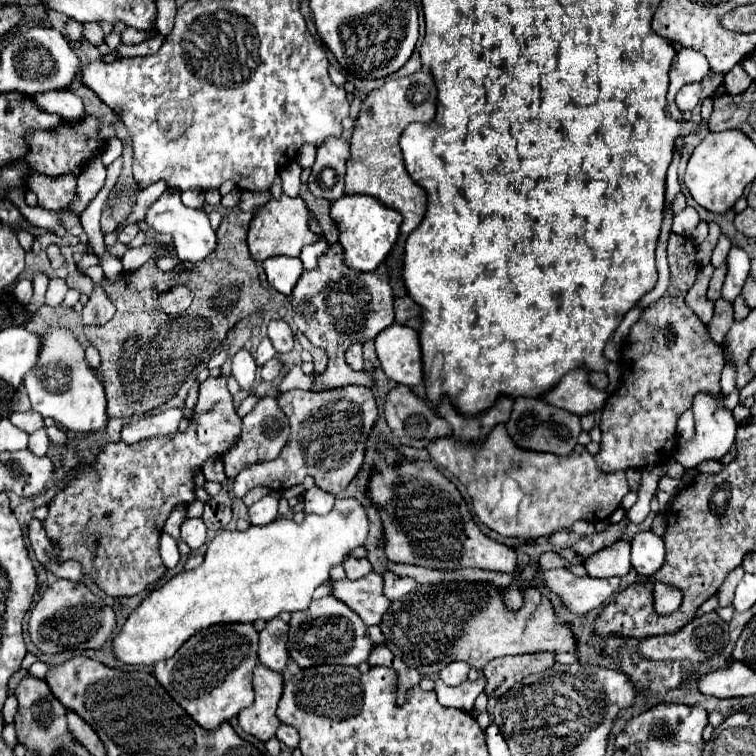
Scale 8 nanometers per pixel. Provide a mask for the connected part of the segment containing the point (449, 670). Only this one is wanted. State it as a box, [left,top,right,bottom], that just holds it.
[439,661,471,687]

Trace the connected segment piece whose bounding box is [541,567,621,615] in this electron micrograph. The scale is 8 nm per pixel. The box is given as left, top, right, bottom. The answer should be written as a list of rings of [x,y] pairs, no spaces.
[[[565,567],[541,571],[541,579],[553,593],[557,593],[569,605],[571,611],[583,615],[595,607],[601,607],[619,589],[621,583],[619,577],[575,577]]]

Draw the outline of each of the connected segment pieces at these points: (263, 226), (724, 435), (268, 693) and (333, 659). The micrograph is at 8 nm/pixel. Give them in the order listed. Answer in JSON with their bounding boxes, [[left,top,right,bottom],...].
[[247,197,321,261],[675,393,737,467],[237,665,283,741],[289,595,385,667]]

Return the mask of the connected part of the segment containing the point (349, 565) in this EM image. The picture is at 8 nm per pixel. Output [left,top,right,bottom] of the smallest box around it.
[343,557,373,579]

